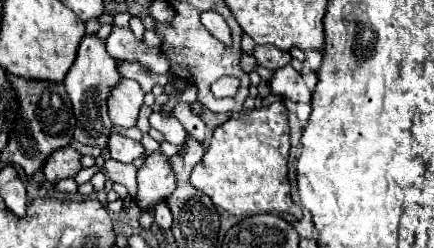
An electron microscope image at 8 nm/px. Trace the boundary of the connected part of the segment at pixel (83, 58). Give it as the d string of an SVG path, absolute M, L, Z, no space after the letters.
M86 34L80 42L78 56L64 80L66 92L72 100L72 108L74 108L76 120L78 120L76 122L76 140L78 142L88 144L88 146L106 148L108 136L112 132L112 122L108 118L106 100L110 96L110 90L120 80L122 80L122 76L118 74L118 62L114 58L110 58L110 54L106 52L106 42L100 40L96 34Z

